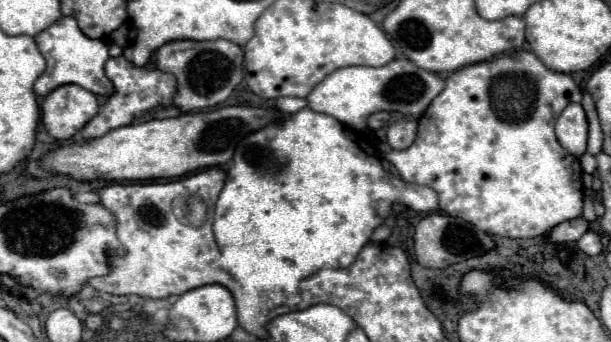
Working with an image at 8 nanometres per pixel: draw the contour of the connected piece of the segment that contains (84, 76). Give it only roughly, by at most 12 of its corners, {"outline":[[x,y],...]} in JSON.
{"outline":[[74,17],[38,33],[46,71],[34,83],[46,97],[80,85],[110,97],[106,41],[80,33]]}

